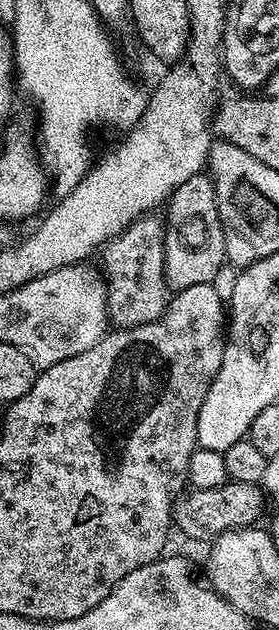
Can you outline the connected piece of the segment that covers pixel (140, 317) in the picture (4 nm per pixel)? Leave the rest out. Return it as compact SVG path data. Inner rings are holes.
M144 215L127 226L102 250L102 268L107 286L107 312L119 327L144 325L162 316L169 300L169 286L163 276L163 234L165 225L155 215Z

